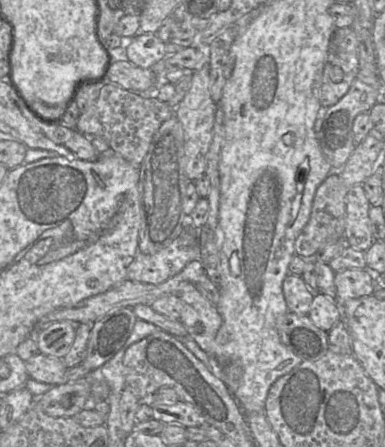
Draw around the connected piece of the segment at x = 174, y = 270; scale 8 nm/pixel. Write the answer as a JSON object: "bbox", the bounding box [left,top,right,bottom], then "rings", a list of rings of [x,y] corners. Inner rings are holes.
{"bbox":[127,216,200,284],"rings":[[[185,216],[182,232],[166,248],[152,255],[144,254],[141,251],[136,253],[134,259],[127,267],[127,279],[160,284],[179,273],[191,261],[200,259],[200,254],[200,229],[192,224],[190,216]]]}

